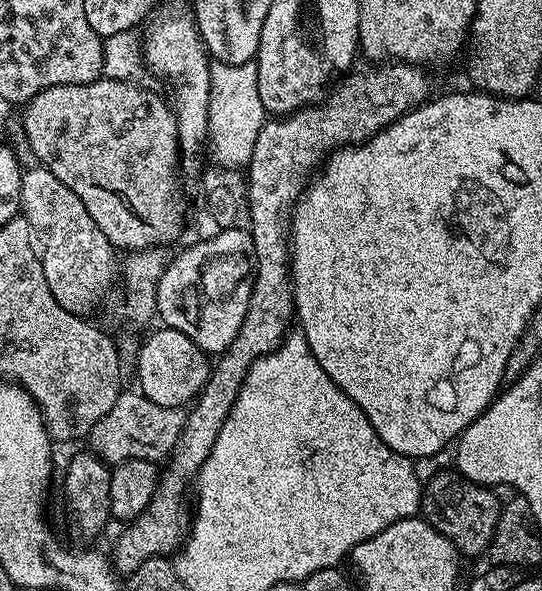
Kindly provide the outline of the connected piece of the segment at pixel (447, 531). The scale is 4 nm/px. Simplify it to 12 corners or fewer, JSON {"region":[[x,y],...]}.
{"region":[[452,470],[427,483],[428,518],[462,556],[484,556],[502,500]]}

